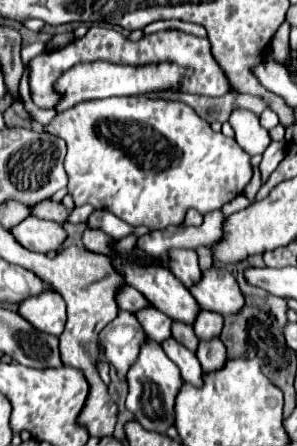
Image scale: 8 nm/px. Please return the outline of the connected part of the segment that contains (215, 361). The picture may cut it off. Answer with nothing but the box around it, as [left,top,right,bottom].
[197,338,227,372]

